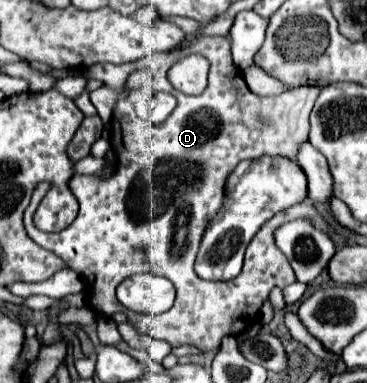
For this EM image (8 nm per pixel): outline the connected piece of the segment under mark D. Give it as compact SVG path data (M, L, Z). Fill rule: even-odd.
M217 36L199 38L183 50L153 54L151 58L143 58L131 66L117 66L117 76L121 78L113 84L109 84L113 64L95 64L85 70L85 78L99 80L103 76L107 86L123 86L123 72L127 78L129 70L135 68L149 70L153 90L173 94L177 98L177 108L163 124L153 126L149 120L137 118L133 96L125 96L123 92L111 118L111 148L115 148L113 154L117 156L115 172L101 182L83 182L83 176L79 174L69 180L69 188L77 196L81 208L75 222L59 234L41 232L33 224L33 214L49 190L49 184L41 182L33 192L29 208L25 210L25 230L41 248L55 252L71 270L83 276L89 284L89 300L95 314L111 318L113 314L123 312L143 334L165 340L173 348L195 344L203 352L215 352L223 336L235 336L235 332L241 334L259 318L259 308L275 286L285 288L293 284L291 264L273 242L273 230L277 226L305 218L311 220L315 228L325 232L337 248L347 246L347 240L329 226L329 222L309 200L305 200L303 204L295 204L263 224L251 240L251 252L245 254L245 264L237 278L229 282L205 282L193 268L203 232L217 216L217 208L223 204L227 174L247 158L287 156L295 160L299 154L299 144L309 140L309 112L319 96L319 88L301 86L279 96L253 94L231 60L229 38ZM189 54L201 54L211 64L207 88L199 96L189 96L175 90L167 78L167 70ZM141 272L157 274L143 274L143 298L151 296L151 302L171 302L173 308L167 310L165 316L137 314L117 302L115 288L131 274Z

